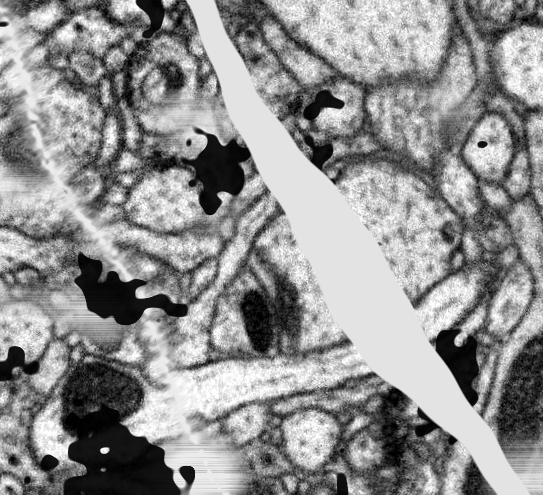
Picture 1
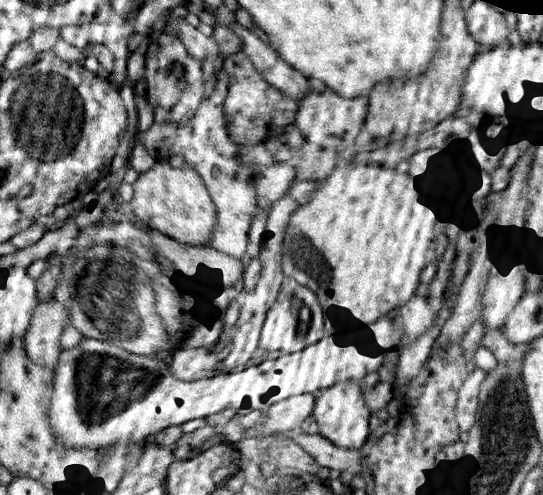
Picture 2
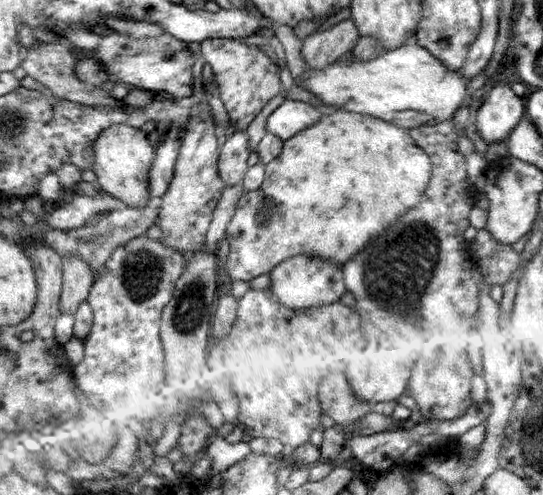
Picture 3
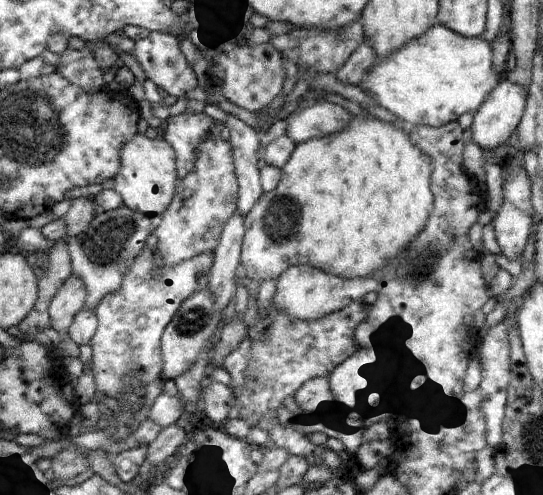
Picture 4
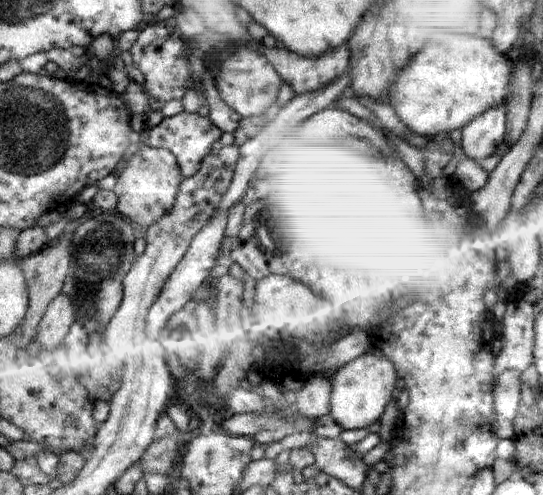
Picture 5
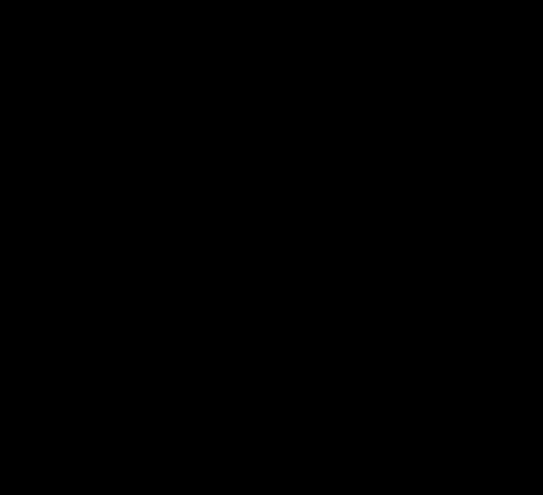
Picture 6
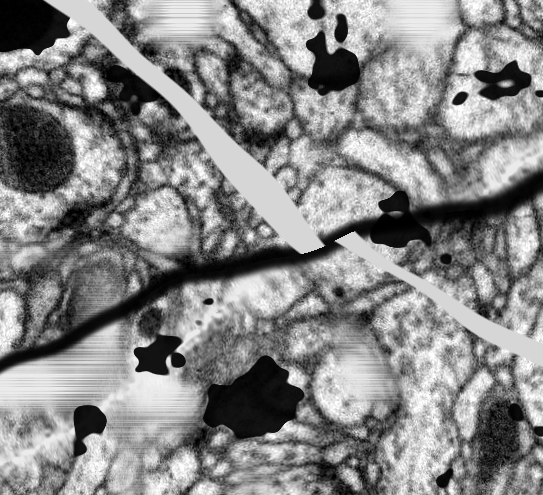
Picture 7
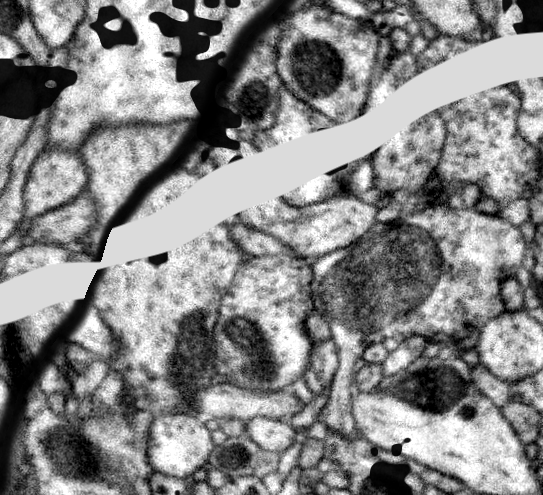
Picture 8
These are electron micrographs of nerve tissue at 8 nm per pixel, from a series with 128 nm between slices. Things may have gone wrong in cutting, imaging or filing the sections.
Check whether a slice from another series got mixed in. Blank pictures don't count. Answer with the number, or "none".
none

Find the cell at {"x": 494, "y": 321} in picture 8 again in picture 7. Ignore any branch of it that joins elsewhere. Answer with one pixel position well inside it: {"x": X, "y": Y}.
{"x": 2, "y": 323}

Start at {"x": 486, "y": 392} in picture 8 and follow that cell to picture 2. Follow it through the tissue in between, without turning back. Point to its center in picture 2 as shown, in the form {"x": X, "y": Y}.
{"x": 43, "y": 345}

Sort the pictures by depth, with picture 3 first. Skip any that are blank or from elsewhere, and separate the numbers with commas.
3, 4, 5, 7, 2, 1, 8

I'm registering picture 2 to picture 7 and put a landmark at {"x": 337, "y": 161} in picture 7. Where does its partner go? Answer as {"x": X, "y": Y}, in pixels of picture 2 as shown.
{"x": 345, "y": 151}

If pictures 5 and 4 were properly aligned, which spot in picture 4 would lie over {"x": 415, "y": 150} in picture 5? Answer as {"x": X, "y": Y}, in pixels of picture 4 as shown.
{"x": 425, "y": 147}

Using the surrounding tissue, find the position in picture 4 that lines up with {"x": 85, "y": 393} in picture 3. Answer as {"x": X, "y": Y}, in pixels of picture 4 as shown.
{"x": 87, "y": 390}

